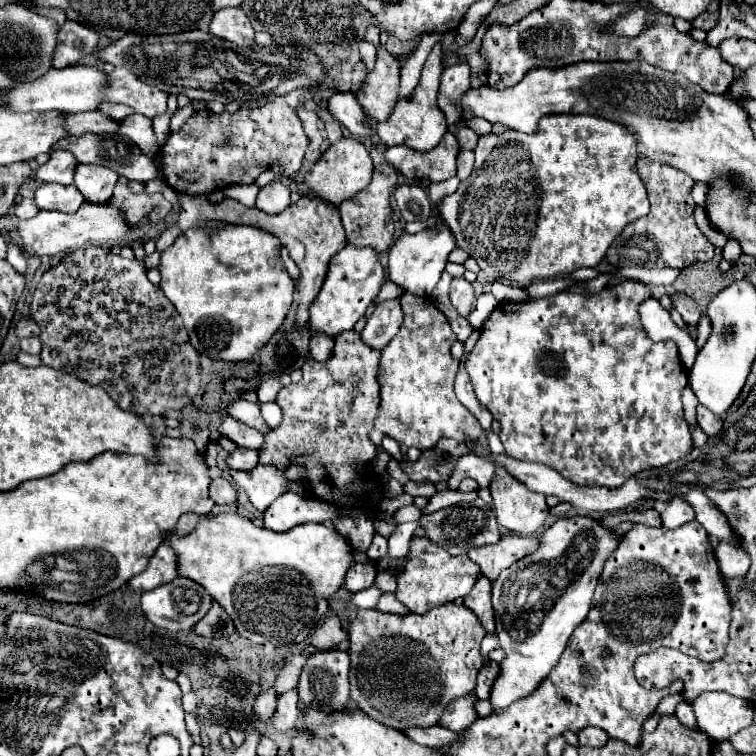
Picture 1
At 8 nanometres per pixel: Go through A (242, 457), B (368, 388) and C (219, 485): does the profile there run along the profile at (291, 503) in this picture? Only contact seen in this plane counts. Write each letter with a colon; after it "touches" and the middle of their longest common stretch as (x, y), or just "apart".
A: apart
B: touches (316, 496)
C: apart

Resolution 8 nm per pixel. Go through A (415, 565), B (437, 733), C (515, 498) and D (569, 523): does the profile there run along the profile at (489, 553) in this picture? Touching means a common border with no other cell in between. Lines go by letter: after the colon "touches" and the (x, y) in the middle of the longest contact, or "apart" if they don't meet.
A: touches (474, 562)
B: apart
C: touches (524, 535)
D: touches (519, 559)

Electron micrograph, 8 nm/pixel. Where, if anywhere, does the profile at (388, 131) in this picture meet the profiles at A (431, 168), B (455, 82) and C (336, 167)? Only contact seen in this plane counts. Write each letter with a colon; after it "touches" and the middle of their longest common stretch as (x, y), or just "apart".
A: touches (420, 150)
B: touches (437, 101)
C: apart

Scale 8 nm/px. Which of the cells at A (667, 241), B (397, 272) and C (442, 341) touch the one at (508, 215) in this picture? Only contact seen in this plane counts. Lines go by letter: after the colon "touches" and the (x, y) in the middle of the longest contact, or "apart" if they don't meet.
A: touches (638, 218)
B: touches (450, 231)
C: apart

